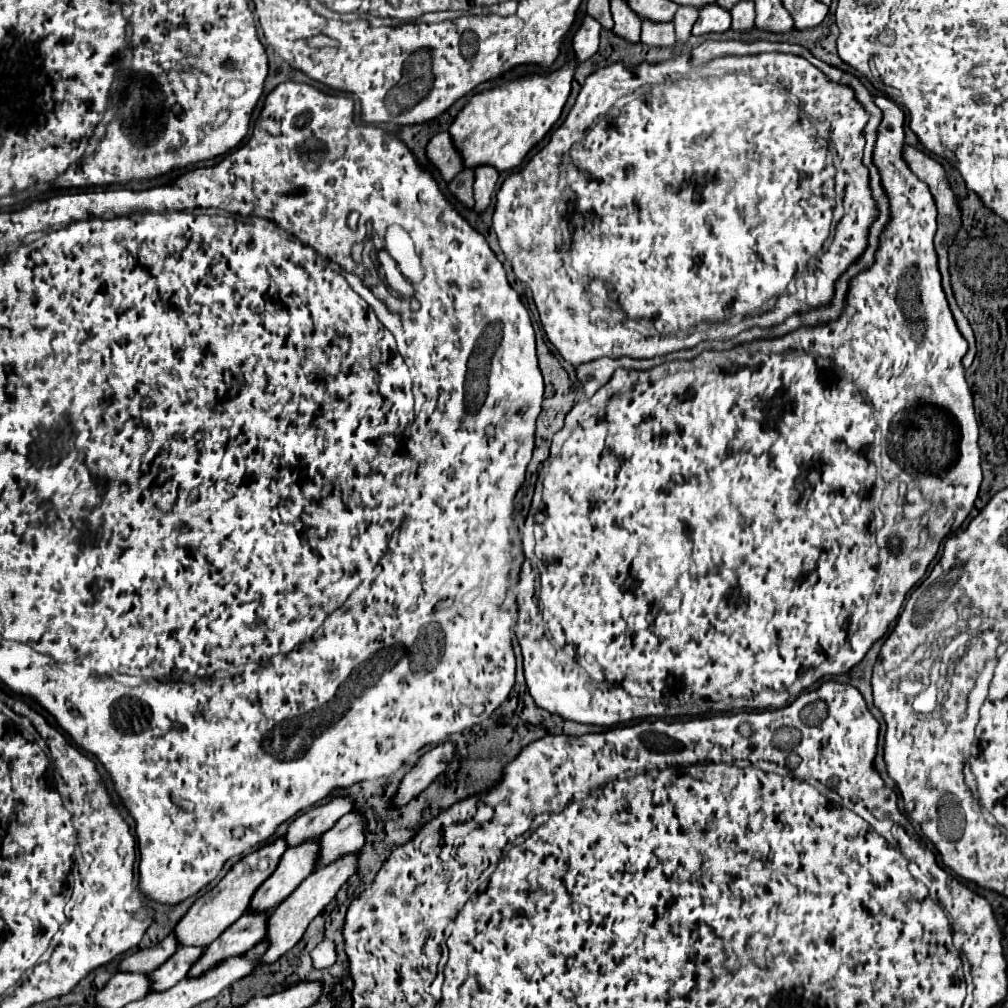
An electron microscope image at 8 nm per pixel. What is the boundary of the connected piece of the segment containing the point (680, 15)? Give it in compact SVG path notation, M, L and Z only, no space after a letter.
M680 5L676 15L674 15L674 27L676 27L676 37L680 41L686 41L686 37L690 37L690 29L694 25L698 17L698 9L690 7L690 5Z

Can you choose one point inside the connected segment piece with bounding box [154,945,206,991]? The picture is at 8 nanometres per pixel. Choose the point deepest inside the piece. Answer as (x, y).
(176, 967)

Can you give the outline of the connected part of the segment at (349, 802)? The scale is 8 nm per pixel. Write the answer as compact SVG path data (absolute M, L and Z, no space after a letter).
M334 797L330 803L322 807L308 809L306 813L294 817L294 821L290 823L286 833L288 845L292 847L306 839L320 837L322 833L326 833L326 829L330 829L342 815L350 813L352 809L354 809L354 799L350 797Z

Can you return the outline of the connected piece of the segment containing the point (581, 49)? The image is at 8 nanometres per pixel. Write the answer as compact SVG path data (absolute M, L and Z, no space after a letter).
M586 15L580 29L572 37L572 47L574 47L578 61L586 61L588 57L592 57L596 53L600 31L602 31L602 25L594 17Z

